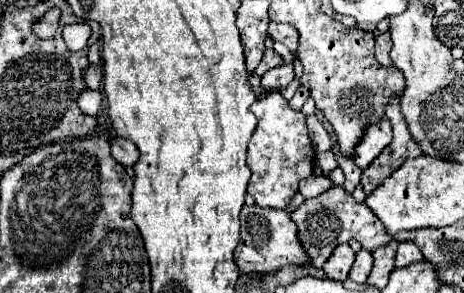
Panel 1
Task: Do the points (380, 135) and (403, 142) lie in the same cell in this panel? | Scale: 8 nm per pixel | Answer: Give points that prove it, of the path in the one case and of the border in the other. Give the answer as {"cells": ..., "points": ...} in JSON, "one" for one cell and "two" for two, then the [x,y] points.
{"cells":"two","points":[[362,170],[365,170],[367,167],[369,167],[369,165],[385,150],[385,147],[388,147],[392,143],[392,125],[388,118],[386,118]]}

